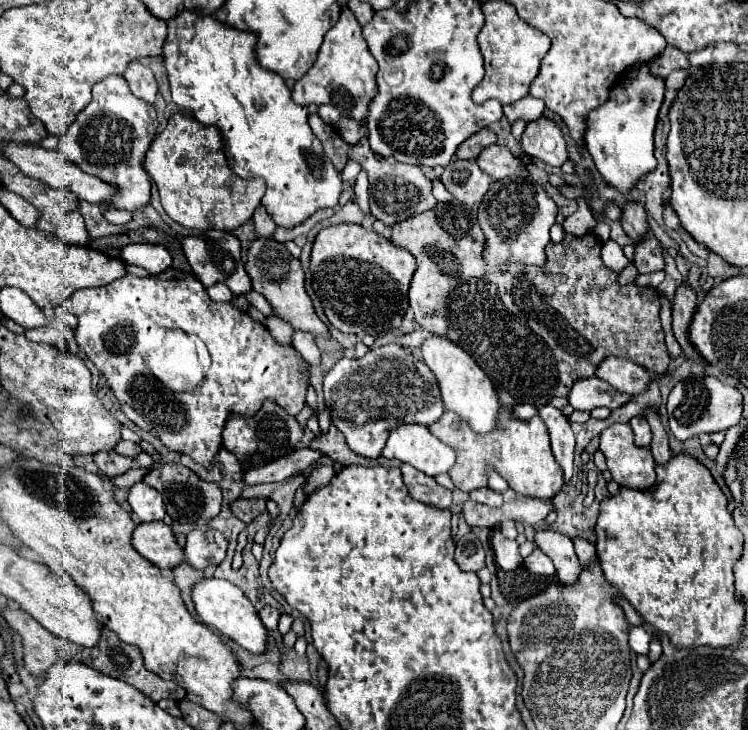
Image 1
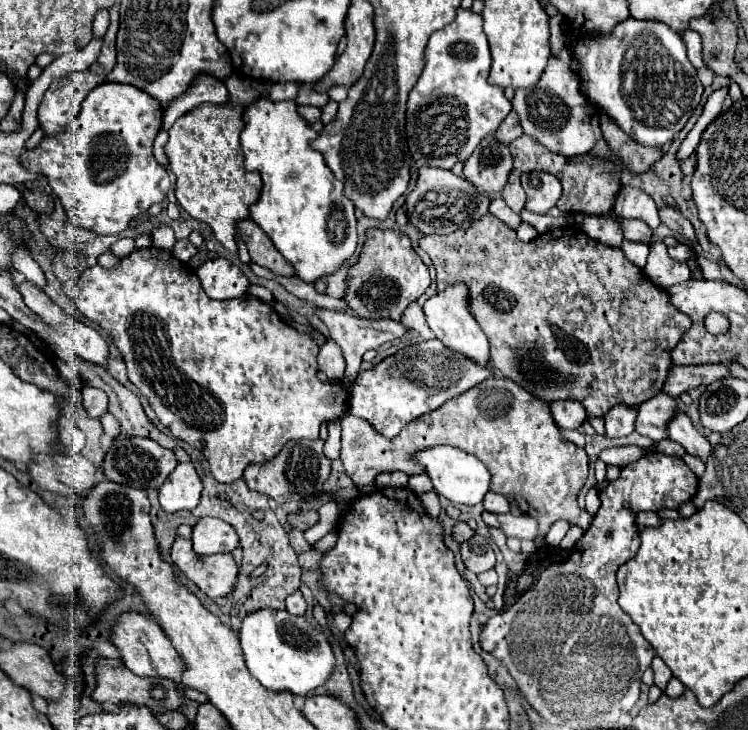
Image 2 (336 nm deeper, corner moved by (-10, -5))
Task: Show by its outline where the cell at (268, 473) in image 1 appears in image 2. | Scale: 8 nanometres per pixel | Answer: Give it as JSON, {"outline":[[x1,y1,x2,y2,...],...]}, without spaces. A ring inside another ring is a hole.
{"outline":[[432,446,426,450,418,450,412,454,414,462,424,468,424,474,430,478,436,494,448,498,454,504,468,504,474,506,484,500,484,494,490,490,490,472,486,466,470,456,468,452,462,452,454,446]]}

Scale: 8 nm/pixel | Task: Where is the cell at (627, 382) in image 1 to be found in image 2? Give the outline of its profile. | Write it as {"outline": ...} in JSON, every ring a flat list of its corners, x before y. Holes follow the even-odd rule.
{"outline":[[728,364,722,366,674,366,664,382,668,396,680,396,696,386,708,386,710,382,728,376]]}

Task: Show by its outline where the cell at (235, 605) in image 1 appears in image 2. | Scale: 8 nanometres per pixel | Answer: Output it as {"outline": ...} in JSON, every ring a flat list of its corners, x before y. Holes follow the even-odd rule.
{"outline":[[260,608,246,614,238,638,250,674,268,690,288,690,306,696,326,682,334,666,334,654,326,632,322,632,320,626,308,624,306,618,292,616,286,610]]}

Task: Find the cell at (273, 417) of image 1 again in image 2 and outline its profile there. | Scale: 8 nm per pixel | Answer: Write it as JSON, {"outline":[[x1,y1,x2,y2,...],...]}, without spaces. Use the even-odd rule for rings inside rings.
{"outline":[[290,440,272,460,262,464,250,464,244,470,244,480,250,490,262,492,274,498,278,504,296,500,296,502,310,502,322,494,322,484,330,474,330,460,322,452,324,442,318,440]]}

